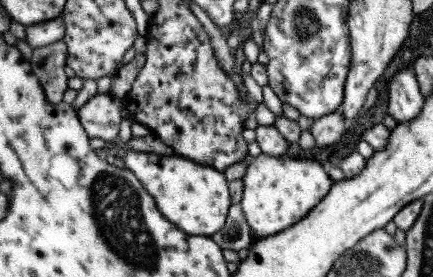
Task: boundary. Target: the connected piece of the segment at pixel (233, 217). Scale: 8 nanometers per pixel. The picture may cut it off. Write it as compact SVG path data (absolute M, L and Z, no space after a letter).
M238 203L230 204L223 227L213 233L210 238L221 250L232 249L237 252L239 249L248 249L250 247L253 238Z

